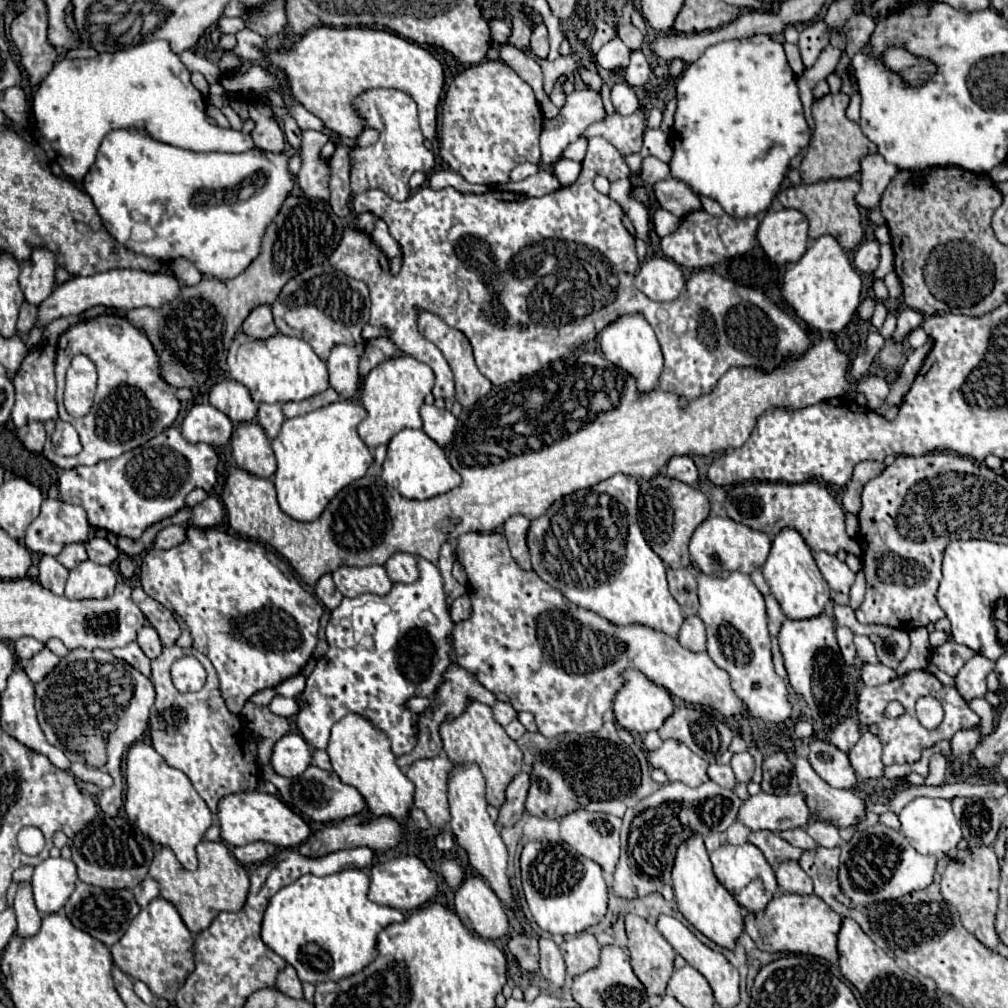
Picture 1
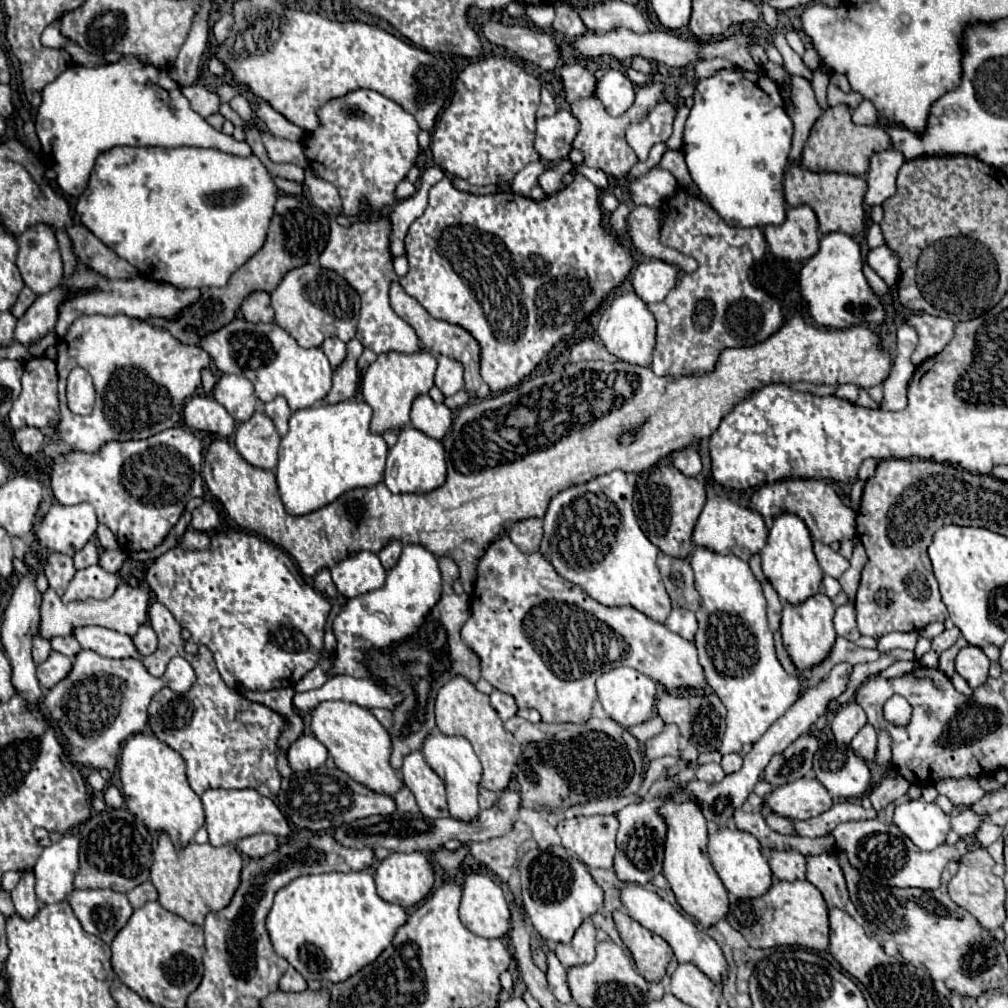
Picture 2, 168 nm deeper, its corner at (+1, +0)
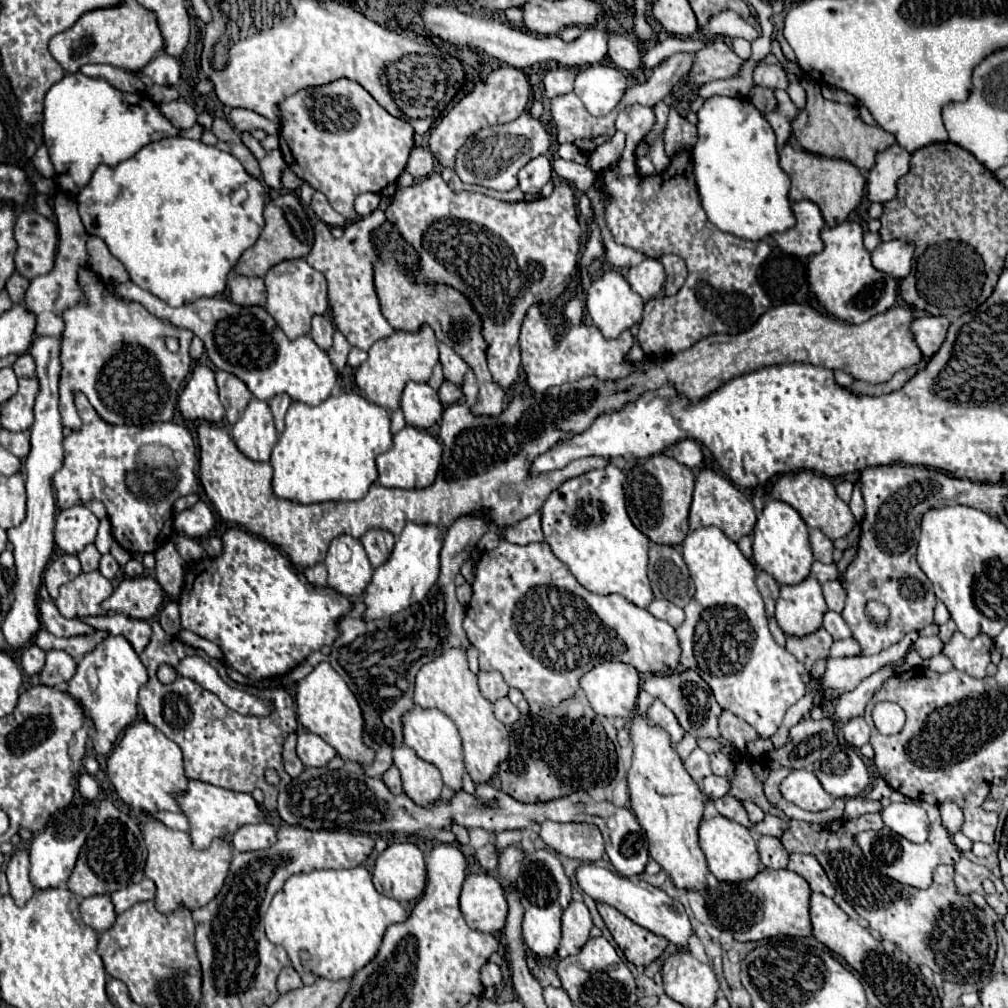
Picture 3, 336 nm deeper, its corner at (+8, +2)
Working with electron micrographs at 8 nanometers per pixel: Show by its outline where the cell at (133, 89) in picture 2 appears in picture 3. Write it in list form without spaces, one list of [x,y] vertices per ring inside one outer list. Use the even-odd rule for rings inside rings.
[[[69,73],[45,95],[43,139],[55,165],[55,183],[61,191],[77,195],[91,181],[99,165],[119,165],[153,141],[175,137],[179,131],[159,113],[145,93],[121,93],[103,79]]]

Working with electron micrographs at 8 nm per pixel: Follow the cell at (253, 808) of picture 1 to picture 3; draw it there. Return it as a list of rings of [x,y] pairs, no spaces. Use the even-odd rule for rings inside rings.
[[[189,779],[187,791],[177,795],[175,801],[189,821],[189,837],[195,849],[207,849],[215,837],[225,837],[227,833],[231,835],[243,825],[263,821],[263,813],[249,793],[235,793],[195,779]]]

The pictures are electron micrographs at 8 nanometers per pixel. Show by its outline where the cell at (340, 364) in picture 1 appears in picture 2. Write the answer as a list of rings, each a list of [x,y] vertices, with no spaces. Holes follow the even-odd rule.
[[[328,337],[328,339],[322,343],[322,351],[324,351],[324,355],[328,357],[328,361],[330,361],[330,365],[332,365],[334,371],[336,371],[336,369],[342,365],[342,361],[346,359],[346,343],[340,341],[338,337]]]

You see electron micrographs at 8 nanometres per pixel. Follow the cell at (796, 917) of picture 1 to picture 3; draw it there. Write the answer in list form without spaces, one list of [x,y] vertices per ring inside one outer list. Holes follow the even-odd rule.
[[[761,869],[753,879],[741,883],[719,883],[717,887],[707,887],[705,907],[709,911],[711,923],[729,931],[737,941],[759,941],[765,937],[791,935],[807,937],[811,935],[809,919],[809,883],[789,869]]]

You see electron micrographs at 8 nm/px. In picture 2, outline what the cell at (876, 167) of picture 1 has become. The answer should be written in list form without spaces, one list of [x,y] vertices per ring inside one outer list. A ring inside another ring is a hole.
[[[886,149],[874,153],[870,159],[870,171],[866,173],[868,191],[864,195],[864,203],[882,205],[888,197],[896,193],[896,175],[906,159],[896,149]]]

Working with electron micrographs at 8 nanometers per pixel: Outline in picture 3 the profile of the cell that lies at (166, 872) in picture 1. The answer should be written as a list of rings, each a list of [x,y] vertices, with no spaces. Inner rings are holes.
[[[149,819],[145,823],[143,839],[147,845],[145,875],[157,885],[155,907],[161,913],[171,913],[179,905],[187,905],[193,911],[197,907],[207,905],[221,891],[233,853],[231,845],[225,839],[215,839],[205,851],[195,851],[187,833],[169,829],[157,819]]]

